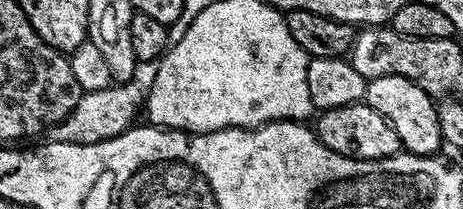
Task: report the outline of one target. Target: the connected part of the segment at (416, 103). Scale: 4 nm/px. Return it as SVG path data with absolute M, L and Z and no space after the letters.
M382 75L368 82L364 101L394 127L401 146L407 152L419 157L430 157L441 152L444 136L440 130L440 110L437 102L426 91L422 91L418 83L410 83L410 79L402 75Z

